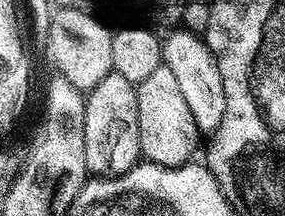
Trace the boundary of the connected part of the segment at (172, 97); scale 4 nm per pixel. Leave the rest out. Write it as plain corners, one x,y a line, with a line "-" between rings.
163,62
158,70
152,71
141,84
136,85
136,101
141,157
147,163
163,168
181,168
189,163
195,157
192,155
202,133
194,122
194,114
190,114
190,106
186,106
186,98
174,79
174,73

